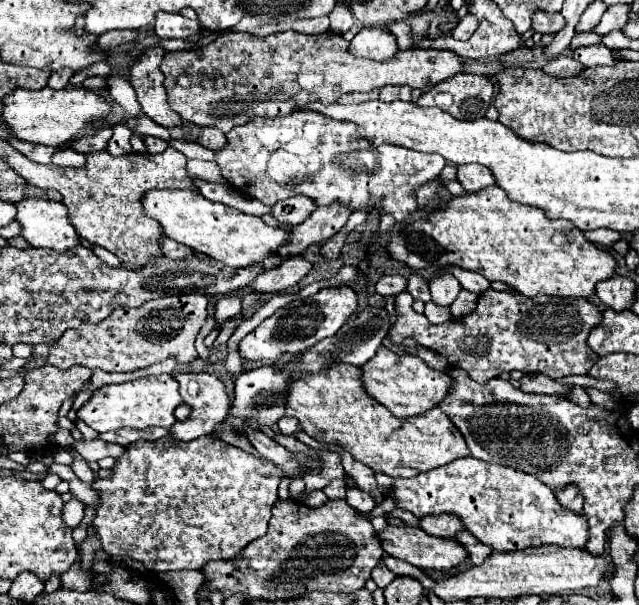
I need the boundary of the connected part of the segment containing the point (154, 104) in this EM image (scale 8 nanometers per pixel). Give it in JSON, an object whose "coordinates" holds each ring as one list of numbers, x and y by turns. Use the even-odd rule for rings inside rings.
{"coordinates":[[160,45,146,47,132,65,130,83,136,89,138,103,142,105,142,113,164,127,180,125,180,115,174,113,168,105,168,95,164,89,164,73,160,71,160,63,166,55,166,49]]}

